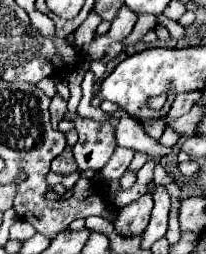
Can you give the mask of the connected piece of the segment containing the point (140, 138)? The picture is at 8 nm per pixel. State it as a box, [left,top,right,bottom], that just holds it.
[113,109,171,157]

